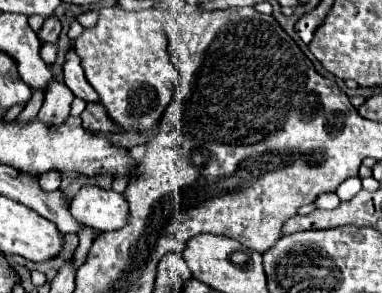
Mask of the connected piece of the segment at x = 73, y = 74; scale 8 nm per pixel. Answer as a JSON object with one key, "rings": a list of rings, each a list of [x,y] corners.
{"rings":[[[71,50],[67,54],[67,62],[63,66],[63,76],[65,76],[65,84],[73,92],[73,96],[77,96],[77,98],[81,98],[85,102],[99,102],[99,94],[87,82],[75,50]]]}

